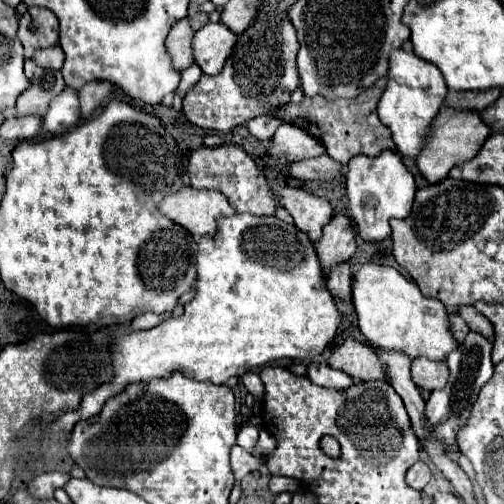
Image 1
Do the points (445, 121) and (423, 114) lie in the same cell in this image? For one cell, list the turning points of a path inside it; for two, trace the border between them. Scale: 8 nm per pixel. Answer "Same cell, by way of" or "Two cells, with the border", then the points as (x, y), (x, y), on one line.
Two cells, with the border (414, 158), (419, 156), (419, 153), (421, 153), (426, 145), (425, 141), (431, 132), (432, 122), (435, 120), (440, 108), (445, 105)

